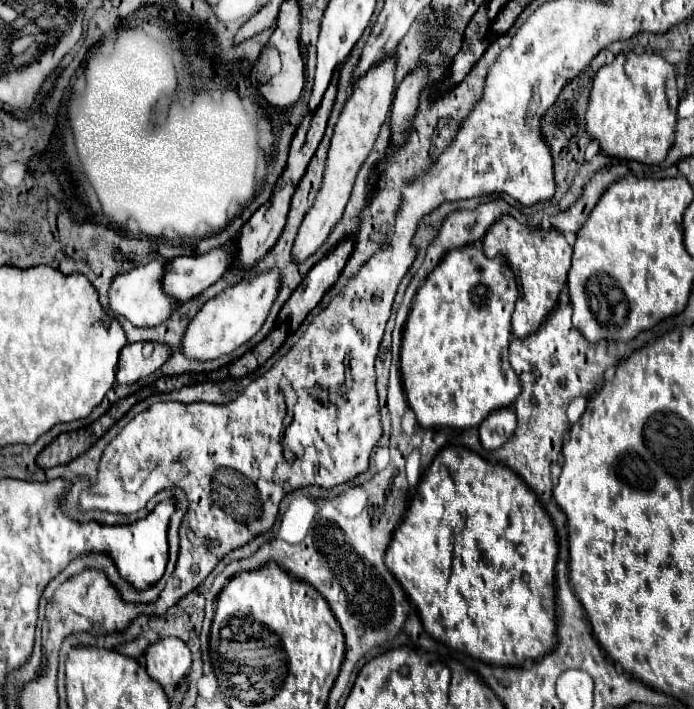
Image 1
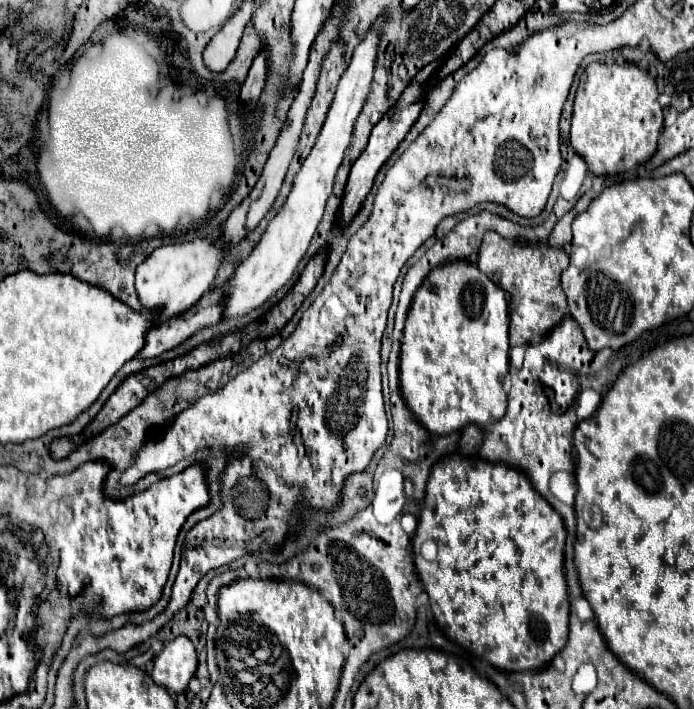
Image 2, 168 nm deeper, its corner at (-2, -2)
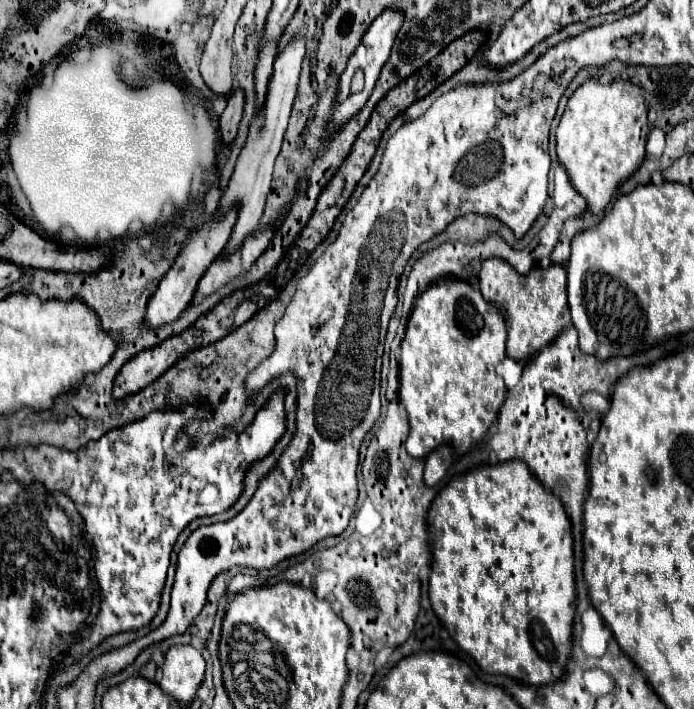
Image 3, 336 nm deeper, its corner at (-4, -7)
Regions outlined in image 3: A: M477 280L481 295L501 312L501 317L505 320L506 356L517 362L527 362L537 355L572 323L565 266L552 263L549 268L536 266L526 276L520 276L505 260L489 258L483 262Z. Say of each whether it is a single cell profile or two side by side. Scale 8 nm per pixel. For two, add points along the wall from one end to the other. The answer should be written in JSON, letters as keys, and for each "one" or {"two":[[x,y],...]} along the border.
{"A":"one"}

